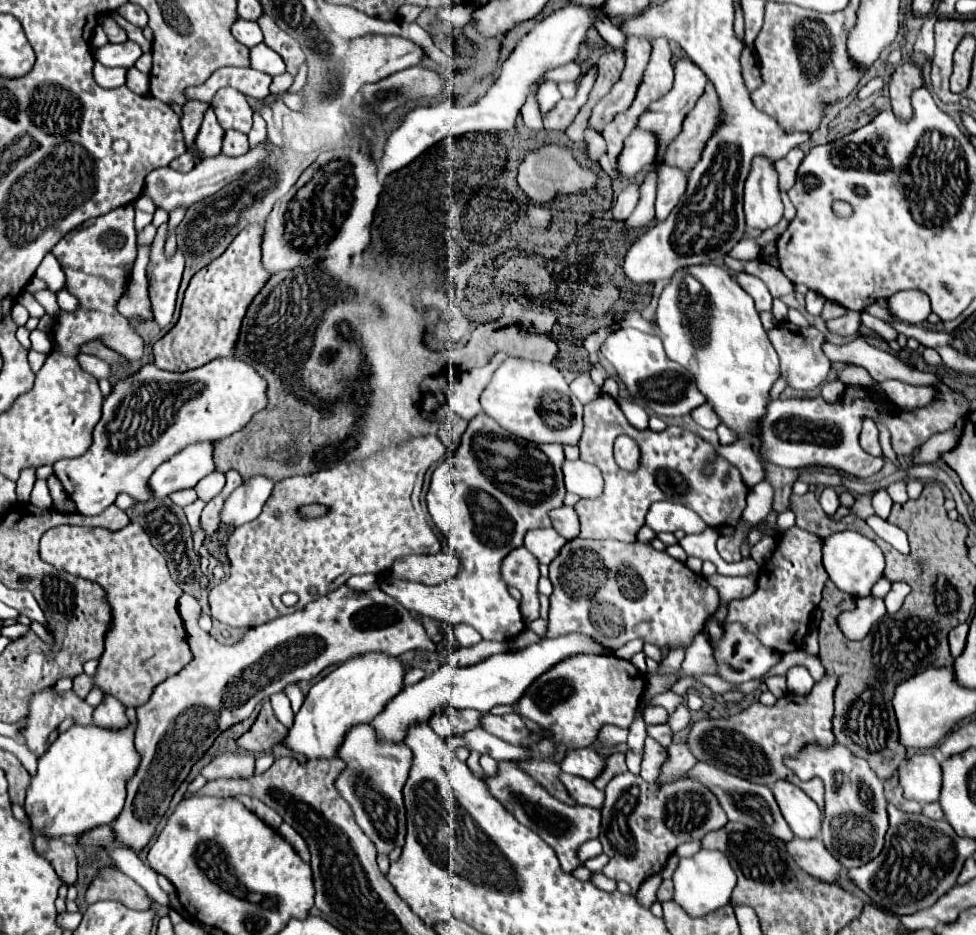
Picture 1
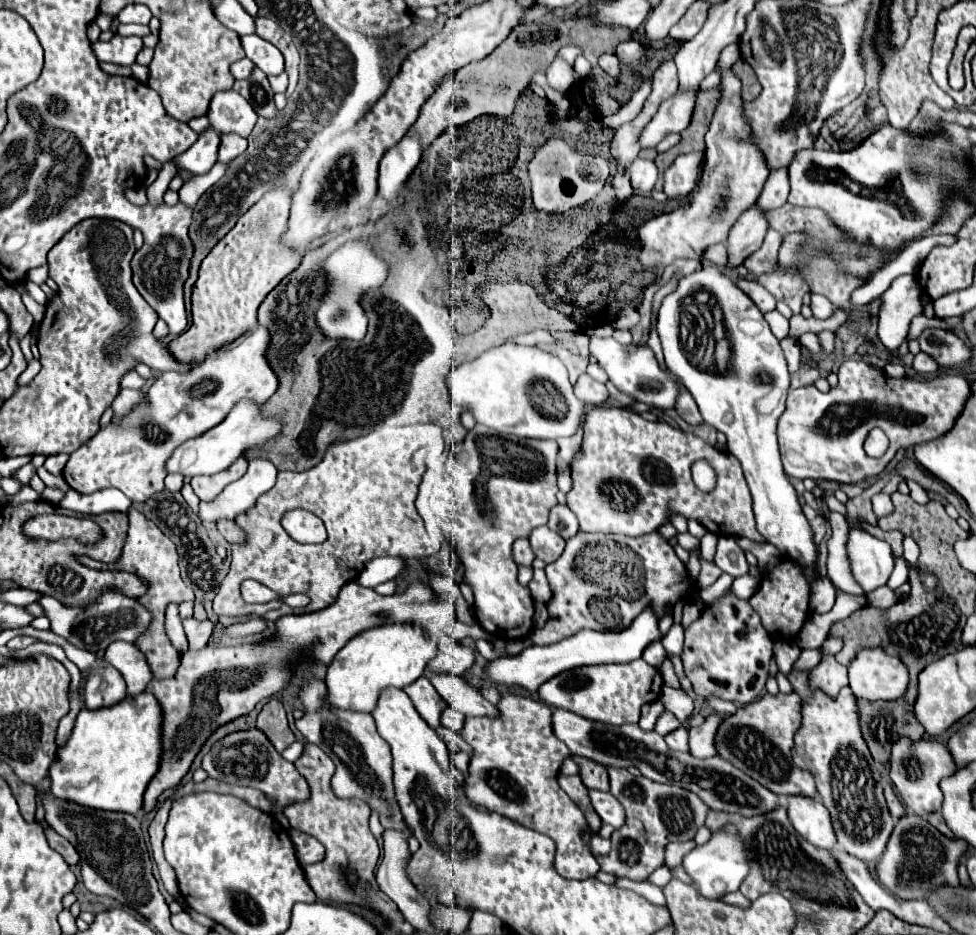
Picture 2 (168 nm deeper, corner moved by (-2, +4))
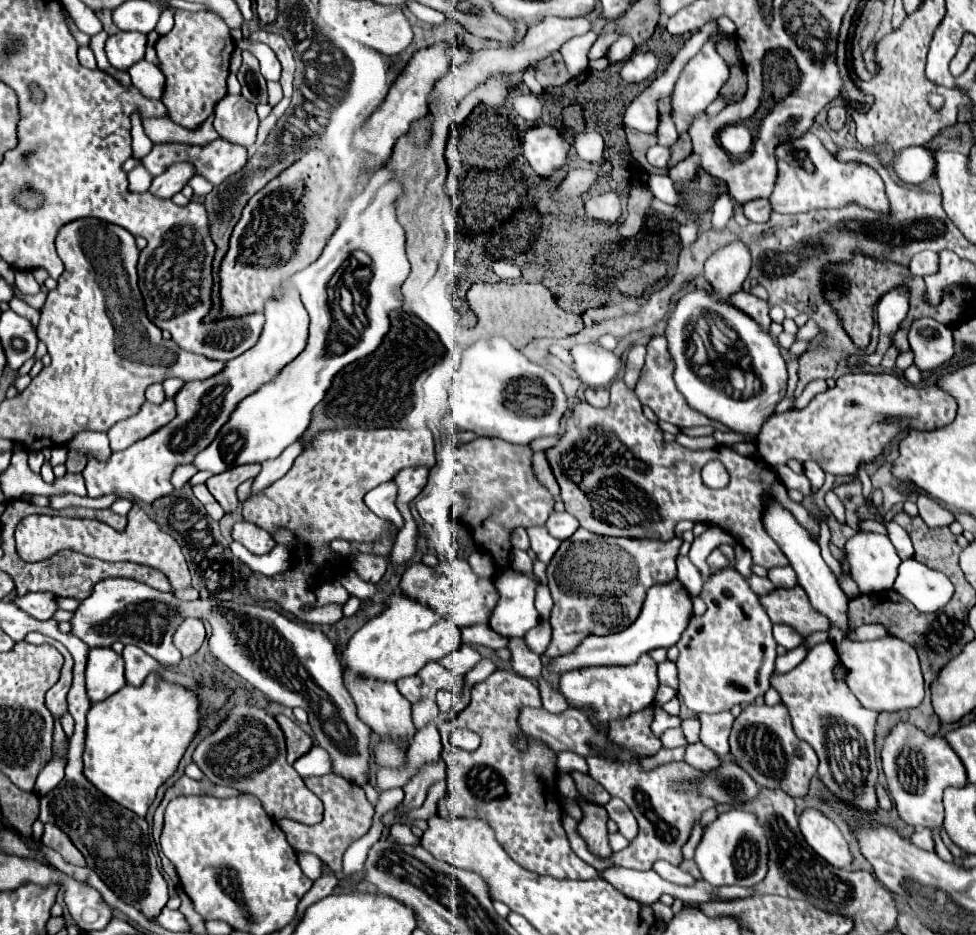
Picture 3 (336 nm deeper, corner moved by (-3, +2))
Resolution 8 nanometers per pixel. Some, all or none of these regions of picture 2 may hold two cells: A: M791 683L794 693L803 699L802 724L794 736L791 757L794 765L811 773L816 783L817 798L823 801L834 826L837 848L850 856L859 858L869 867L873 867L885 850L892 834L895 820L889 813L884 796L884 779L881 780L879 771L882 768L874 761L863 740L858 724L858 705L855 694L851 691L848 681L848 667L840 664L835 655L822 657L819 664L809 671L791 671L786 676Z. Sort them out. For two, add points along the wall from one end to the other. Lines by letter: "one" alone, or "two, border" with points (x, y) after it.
A: two, border (808, 671), (807, 683), (812, 690), (819, 689), (834, 697), (845, 686), (848, 687)

